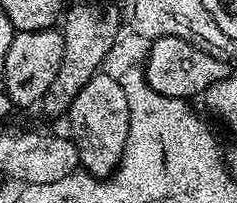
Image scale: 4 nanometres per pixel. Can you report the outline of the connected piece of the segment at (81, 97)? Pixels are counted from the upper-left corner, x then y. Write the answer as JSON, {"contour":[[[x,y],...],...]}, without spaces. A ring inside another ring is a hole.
{"contour":[[[106,72],[95,74],[77,92],[73,104],[65,115],[66,121],[71,121],[69,137],[74,142],[79,153],[79,164],[95,178],[107,178],[119,166],[119,161],[125,148],[125,140],[131,127],[129,100],[125,96],[125,88],[118,77]]]}

